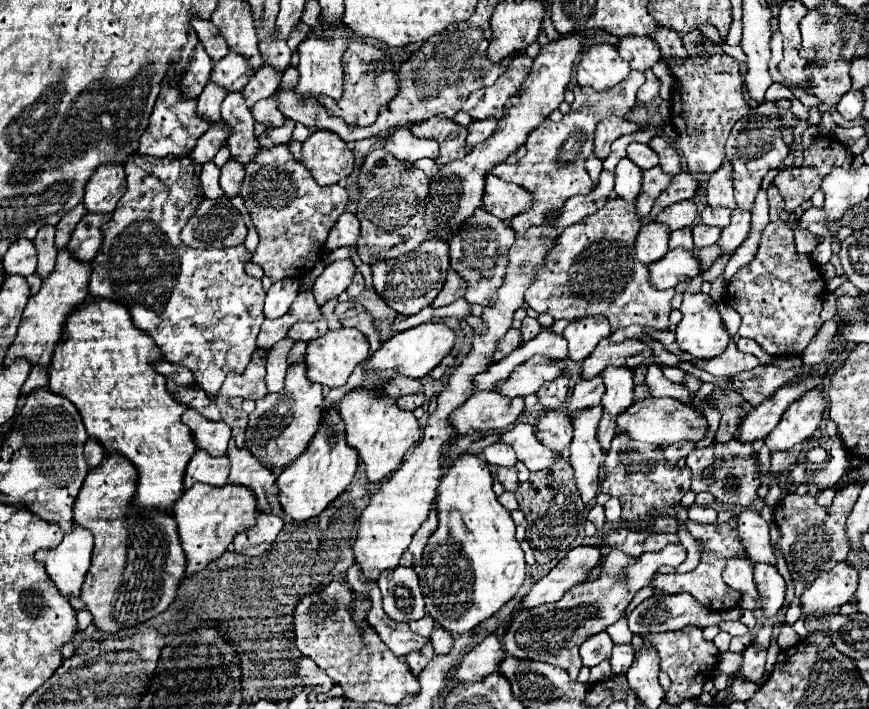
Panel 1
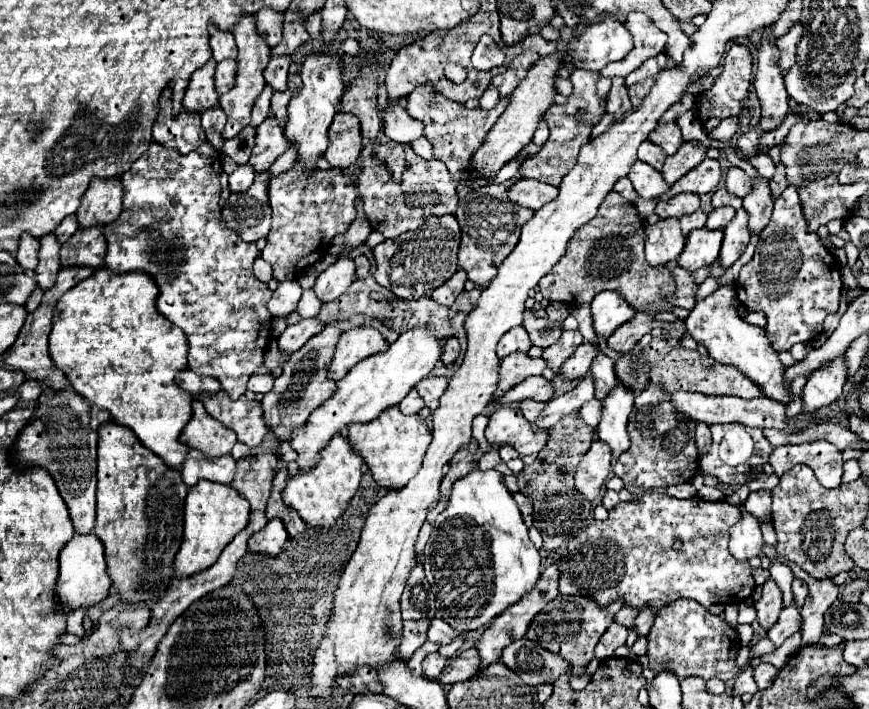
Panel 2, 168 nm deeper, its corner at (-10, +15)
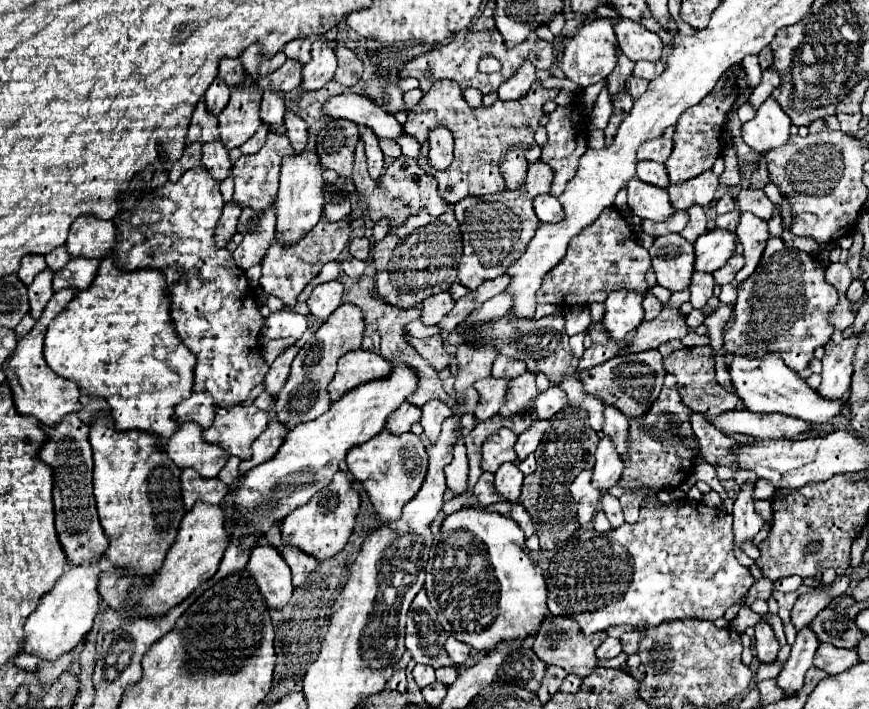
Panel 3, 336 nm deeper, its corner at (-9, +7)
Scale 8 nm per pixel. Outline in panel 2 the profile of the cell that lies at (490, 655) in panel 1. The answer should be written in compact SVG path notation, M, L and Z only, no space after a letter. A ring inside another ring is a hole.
M471 647L467 651L461 651L457 657L449 659L447 667L437 677L437 681L453 685L453 683L471 679L475 673L479 673L479 669L481 669L481 657L477 655L477 649Z

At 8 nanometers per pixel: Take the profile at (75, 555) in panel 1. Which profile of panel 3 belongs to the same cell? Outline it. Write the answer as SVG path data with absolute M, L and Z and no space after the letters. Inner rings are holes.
M98 563L70 567L54 585L50 593L40 599L38 609L28 617L24 627L22 651L28 655L36 655L42 661L56 661L60 655L72 651L84 635L92 629L92 621L98 613Z

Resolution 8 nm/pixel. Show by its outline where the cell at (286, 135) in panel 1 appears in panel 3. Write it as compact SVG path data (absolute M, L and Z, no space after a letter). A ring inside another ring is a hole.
M268 133L264 147L256 155L242 155L232 165L232 177L234 177L234 197L232 197L232 201L236 205L240 205L242 209L252 207L252 209L256 209L256 213L264 213L264 209L268 209L268 205L272 205L276 201L280 165L282 165L282 159L288 157L288 155L294 155L294 149L290 145L288 137L278 135L278 133Z

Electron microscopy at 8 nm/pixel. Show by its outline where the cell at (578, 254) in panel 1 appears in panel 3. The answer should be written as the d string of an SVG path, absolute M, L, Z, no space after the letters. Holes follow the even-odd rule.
M608 207L600 213L600 217L582 229L572 241L568 243L566 257L560 265L552 267L552 273L544 277L544 285L540 293L536 293L538 303L552 303L558 307L568 305L592 305L596 301L604 301L608 293L618 289L630 289L638 293L646 293L646 271L650 269L650 255L638 241L632 237L630 225L624 217L614 209Z

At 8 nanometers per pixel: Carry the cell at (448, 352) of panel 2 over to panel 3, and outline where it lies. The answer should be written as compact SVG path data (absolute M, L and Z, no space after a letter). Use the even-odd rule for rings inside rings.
M432 335L432 337L426 337L426 339L414 339L414 337L408 337L410 345L420 353L420 357L424 357L436 371L448 367L448 353L444 351L444 341L440 335Z

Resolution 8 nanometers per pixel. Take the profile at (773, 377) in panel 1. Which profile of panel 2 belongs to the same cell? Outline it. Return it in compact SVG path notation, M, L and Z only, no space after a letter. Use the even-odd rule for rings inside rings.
M653 339L645 347L641 347L641 353L645 353L645 359L649 361L649 385L661 385L667 393L675 391L699 391L705 395L737 395L743 399L753 399L763 395L749 377L743 377L739 369L733 369L733 365L717 365L713 357L701 355L697 351L685 349L681 345L669 347L665 339Z

